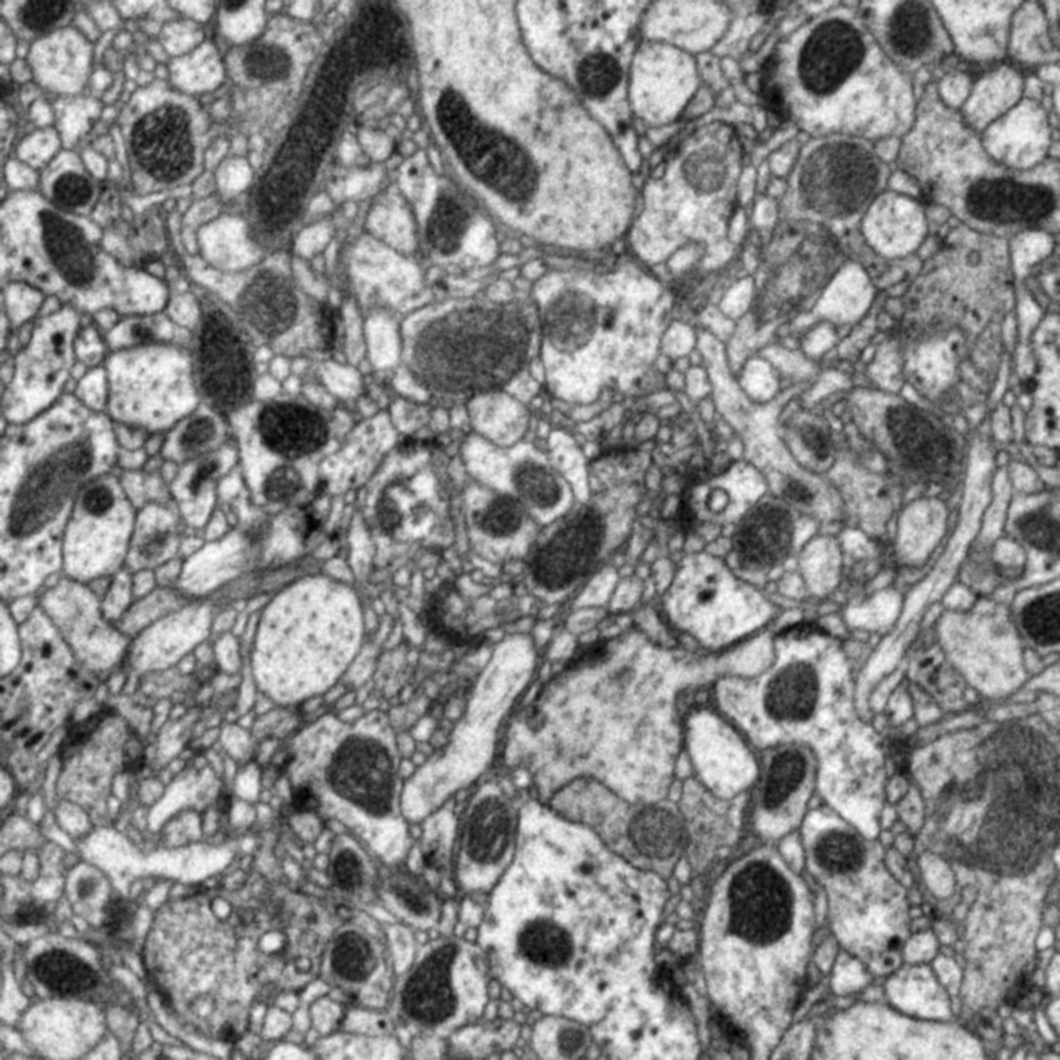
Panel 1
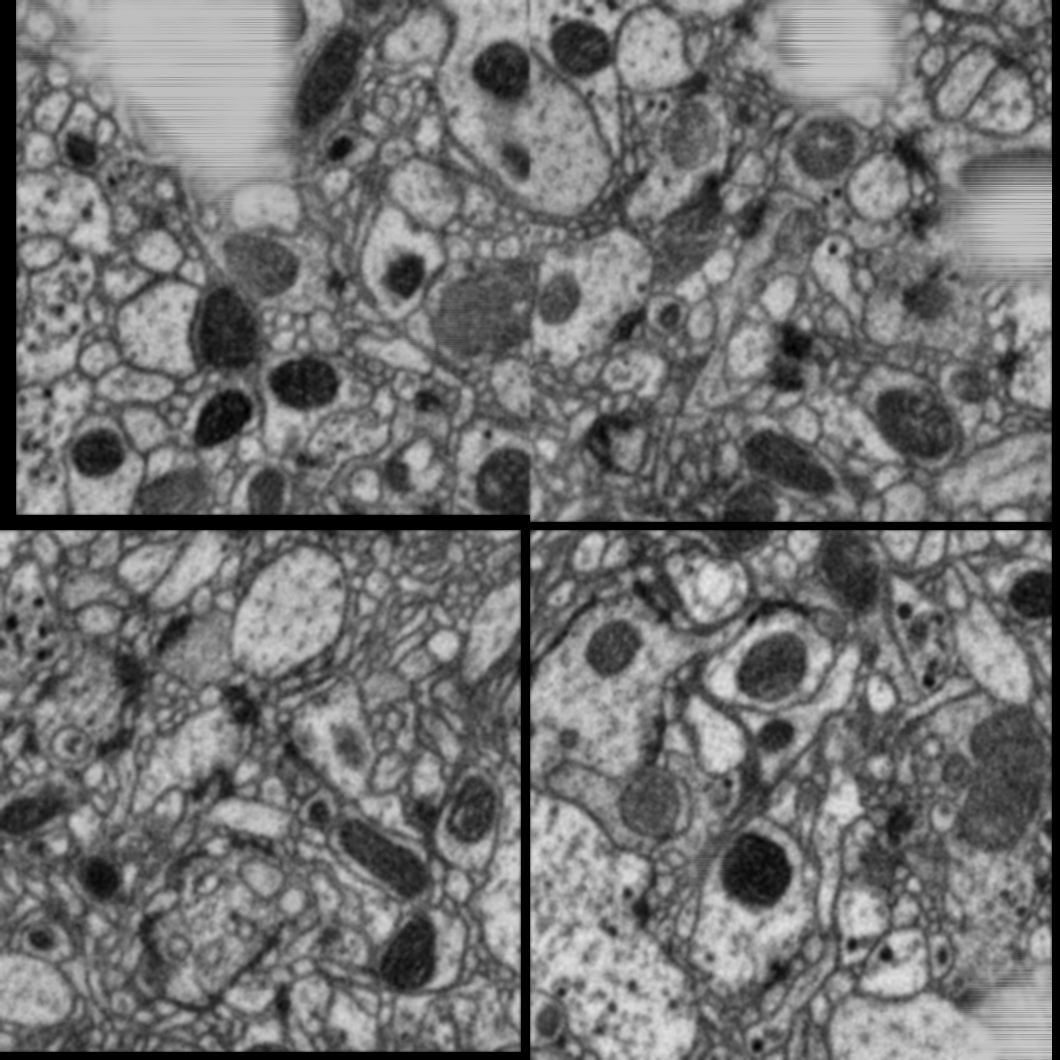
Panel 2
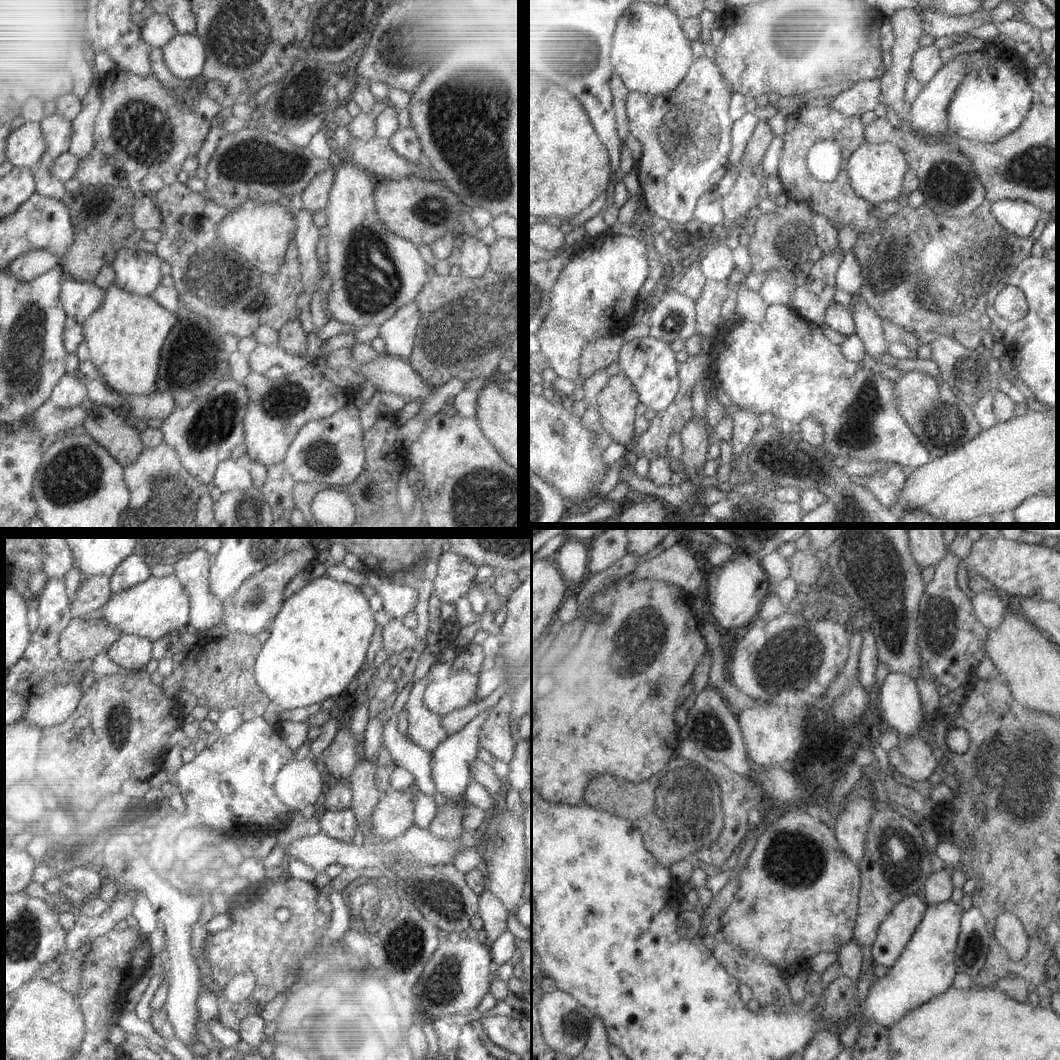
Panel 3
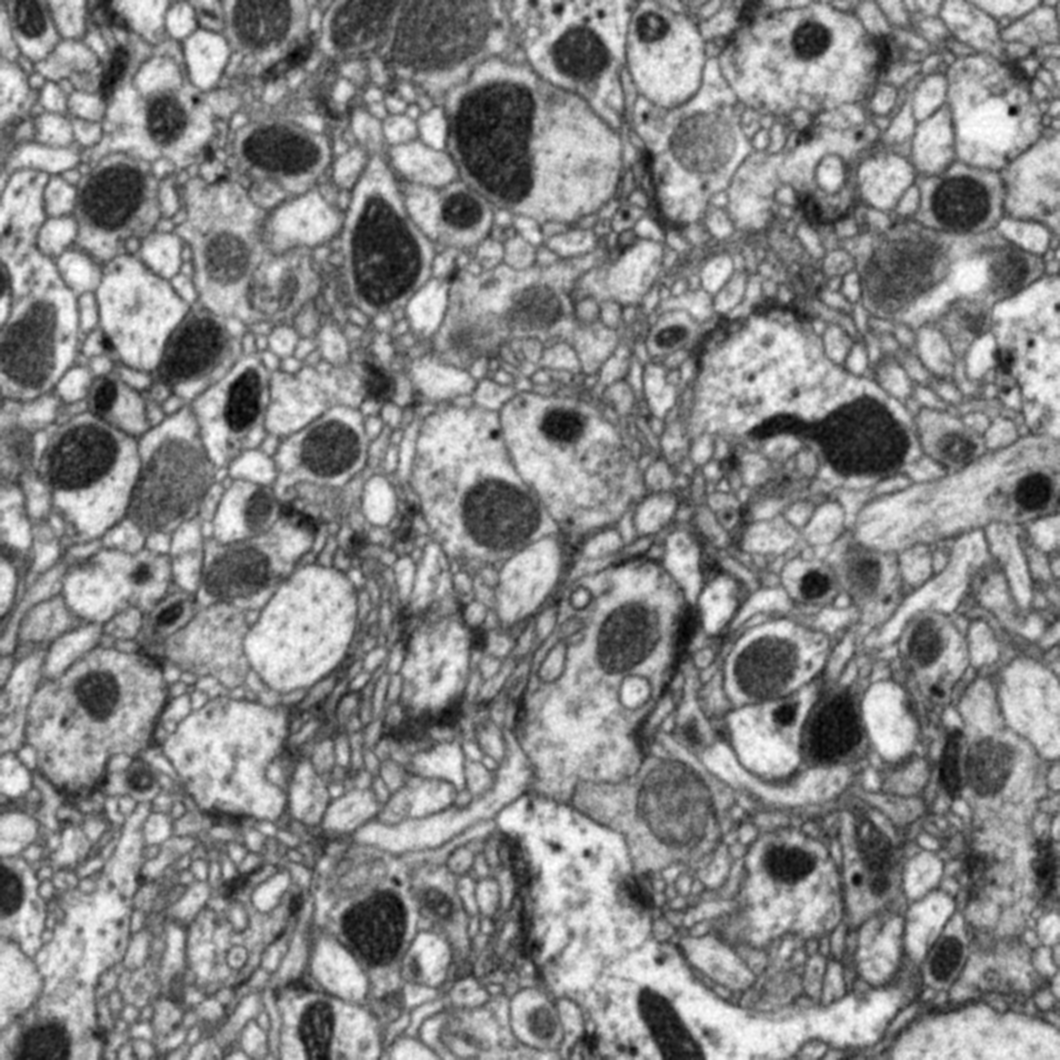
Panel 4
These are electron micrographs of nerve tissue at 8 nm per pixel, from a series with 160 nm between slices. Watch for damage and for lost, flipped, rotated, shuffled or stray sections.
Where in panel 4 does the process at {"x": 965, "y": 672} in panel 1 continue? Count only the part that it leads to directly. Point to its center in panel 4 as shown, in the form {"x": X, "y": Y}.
{"x": 1034, "y": 704}

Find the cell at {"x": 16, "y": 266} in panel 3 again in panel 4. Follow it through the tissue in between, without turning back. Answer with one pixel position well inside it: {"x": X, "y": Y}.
{"x": 58, "y": 235}

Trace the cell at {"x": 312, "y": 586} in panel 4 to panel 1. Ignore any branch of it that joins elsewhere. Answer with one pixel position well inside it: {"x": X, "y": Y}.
{"x": 309, "y": 633}

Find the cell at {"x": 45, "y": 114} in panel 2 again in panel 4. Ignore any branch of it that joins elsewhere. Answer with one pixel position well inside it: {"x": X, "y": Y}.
{"x": 52, "y": 129}

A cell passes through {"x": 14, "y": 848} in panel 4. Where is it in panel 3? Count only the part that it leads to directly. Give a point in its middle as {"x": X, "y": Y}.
{"x": 13, "y": 869}

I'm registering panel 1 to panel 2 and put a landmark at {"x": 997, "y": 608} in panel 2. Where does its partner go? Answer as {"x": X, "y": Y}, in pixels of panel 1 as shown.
{"x": 1012, "y": 631}

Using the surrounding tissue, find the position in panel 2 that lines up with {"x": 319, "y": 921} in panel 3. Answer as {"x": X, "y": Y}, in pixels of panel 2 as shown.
{"x": 284, "y": 894}

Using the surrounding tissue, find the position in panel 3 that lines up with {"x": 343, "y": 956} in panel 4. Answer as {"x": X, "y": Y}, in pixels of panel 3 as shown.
{"x": 369, "y": 974}

